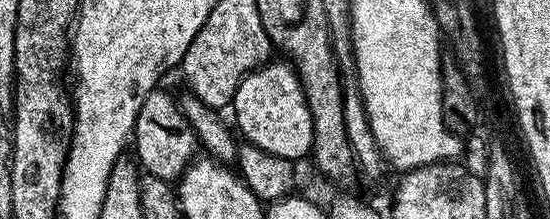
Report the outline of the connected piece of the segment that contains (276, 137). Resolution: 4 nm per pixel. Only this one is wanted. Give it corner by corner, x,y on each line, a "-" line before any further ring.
268,62
266,65
251,71
241,81
233,100
235,123
239,126
238,134
244,140
269,154
282,159
300,161
311,155
313,145
313,117
309,113
307,98
295,68
286,62

